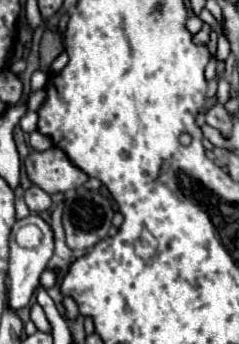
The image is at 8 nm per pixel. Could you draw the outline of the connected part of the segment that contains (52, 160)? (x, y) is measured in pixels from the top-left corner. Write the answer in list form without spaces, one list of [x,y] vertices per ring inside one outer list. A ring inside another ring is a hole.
[[[34,151],[24,161],[28,177],[46,193],[60,193],[76,189],[88,181],[88,175],[70,163],[64,151]]]

